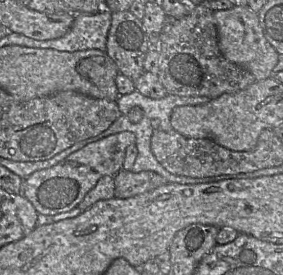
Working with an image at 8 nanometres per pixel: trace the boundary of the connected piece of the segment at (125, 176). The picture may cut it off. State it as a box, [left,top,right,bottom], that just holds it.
[114,170,167,198]

